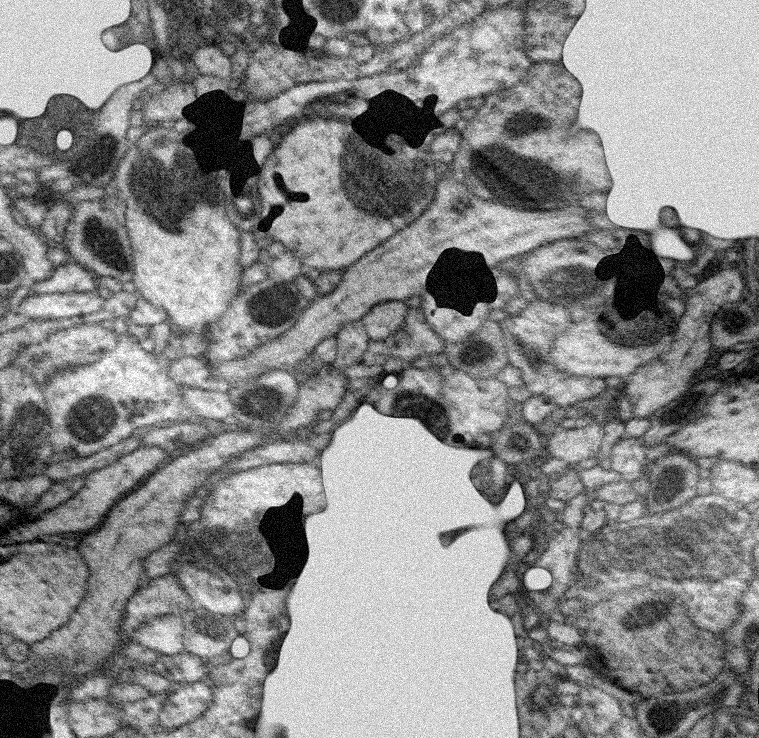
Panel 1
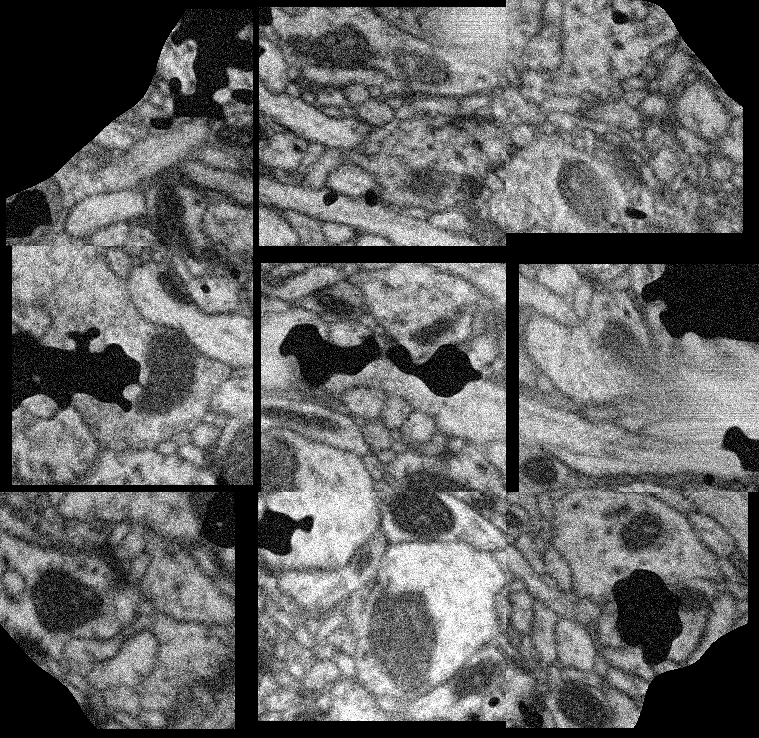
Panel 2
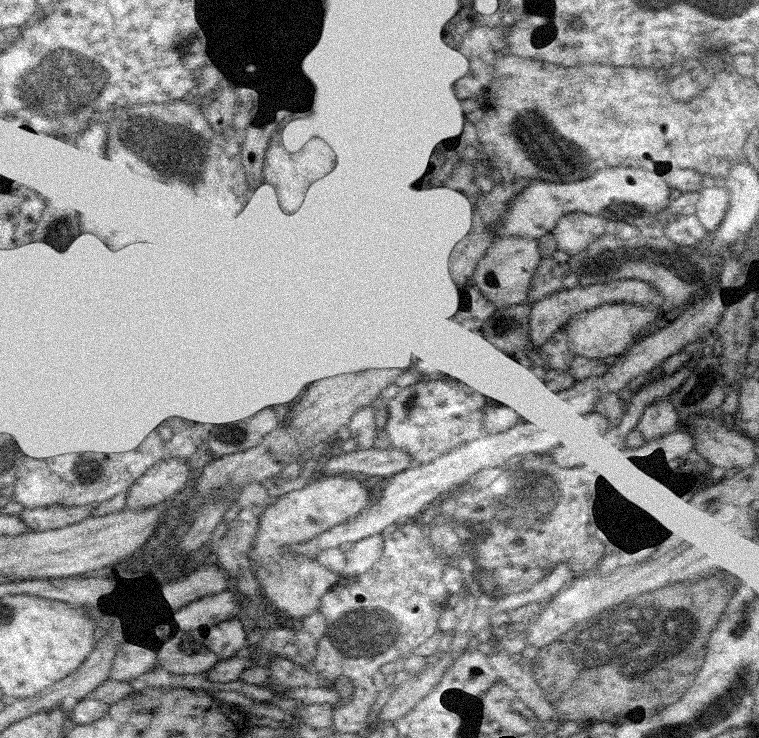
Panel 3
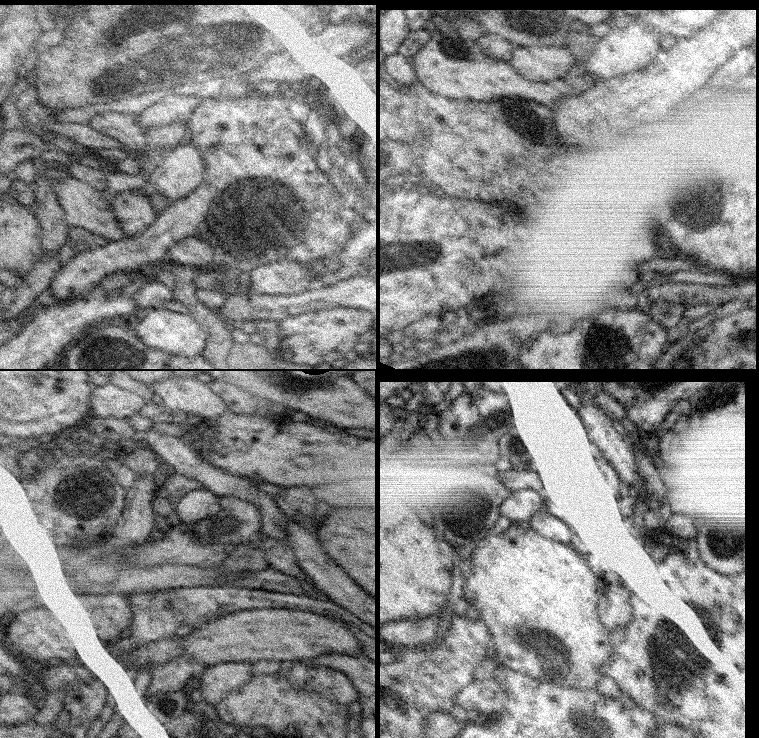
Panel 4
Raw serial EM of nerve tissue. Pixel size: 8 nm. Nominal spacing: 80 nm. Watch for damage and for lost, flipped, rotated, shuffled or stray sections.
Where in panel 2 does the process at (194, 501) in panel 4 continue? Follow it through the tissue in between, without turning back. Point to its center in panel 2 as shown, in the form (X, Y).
(700, 349)

